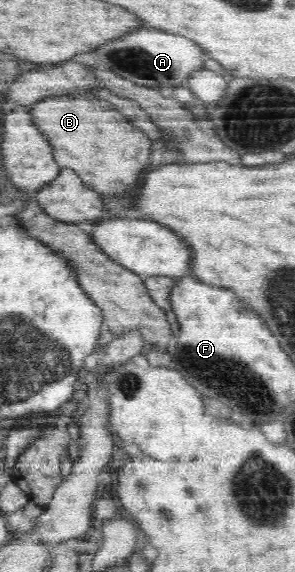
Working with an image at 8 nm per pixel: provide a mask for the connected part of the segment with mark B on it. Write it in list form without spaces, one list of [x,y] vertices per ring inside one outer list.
[[[80,94],[50,96],[48,99],[36,102],[27,110],[33,117],[34,124],[52,143],[54,160],[60,168],[70,168],[76,171],[88,188],[100,194],[120,196],[120,194],[130,194],[138,190],[140,178],[146,172],[146,166],[150,164],[150,149],[153,142],[144,132],[140,132],[134,126],[132,126],[132,136],[130,136],[130,122],[120,114],[120,111],[110,106],[110,102],[100,100],[95,96]]]

